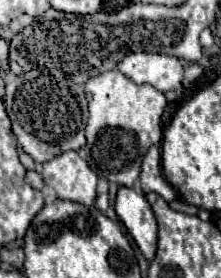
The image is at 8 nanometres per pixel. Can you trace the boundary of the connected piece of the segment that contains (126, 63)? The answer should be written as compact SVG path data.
M130 53L120 63L118 69L138 85L152 85L154 89L166 93L176 91L182 85L184 67L180 59L160 53Z

